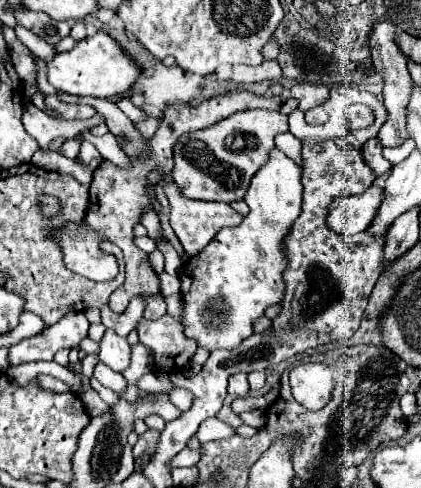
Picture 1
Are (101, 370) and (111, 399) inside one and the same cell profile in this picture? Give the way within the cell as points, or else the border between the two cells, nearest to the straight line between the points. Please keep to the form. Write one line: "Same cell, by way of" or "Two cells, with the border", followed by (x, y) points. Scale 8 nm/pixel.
Two cells, with the border (93, 376), (101, 385), (112, 389), (121, 396)

